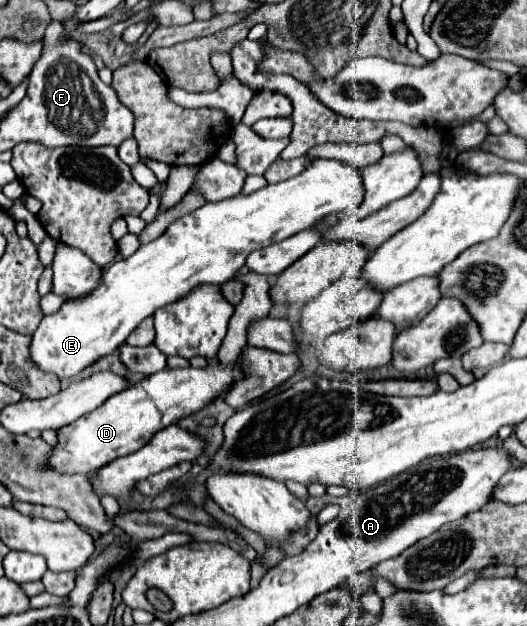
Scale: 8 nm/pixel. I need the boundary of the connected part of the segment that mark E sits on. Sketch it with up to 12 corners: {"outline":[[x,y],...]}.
{"outline":[[358,168],[200,206],[44,316],[32,360],[60,380],[122,346],[252,250],[354,210]]}

